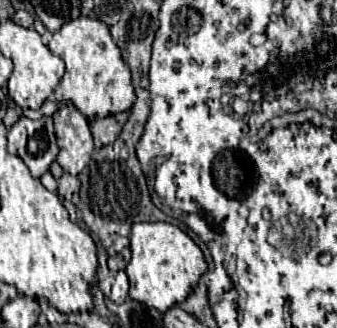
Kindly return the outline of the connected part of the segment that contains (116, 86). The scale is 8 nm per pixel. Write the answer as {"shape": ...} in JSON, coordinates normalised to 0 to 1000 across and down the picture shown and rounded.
{"shape":[[[231,52],[196,70],[172,101],[160,101],[142,143],[196,192],[196,223],[160,277],[166,308],[178,320],[184,308],[208,308],[261,363],[380,338],[398,320],[404,290],[380,198],[362,180],[356,149],[332,125],[326,95],[303,64]]]}

